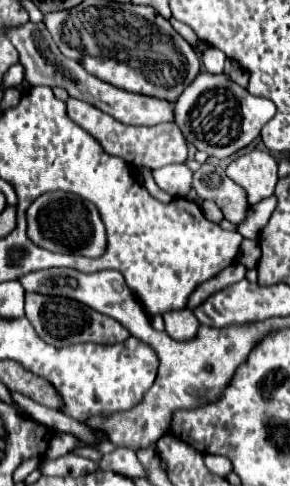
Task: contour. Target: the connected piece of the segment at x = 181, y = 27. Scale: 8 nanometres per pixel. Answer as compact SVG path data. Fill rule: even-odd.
M171 17L169 21L171 21L171 25L173 25L173 27L175 27L175 29L177 29L177 31L179 31L179 33L181 33L181 35L183 35L183 37L185 37L185 39L187 39L187 41L193 45L193 47L197 45L197 41L199 41L199 39L193 35L193 31L191 31L191 29L189 29L185 23L175 21L175 17Z

